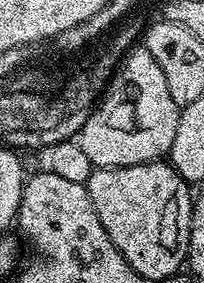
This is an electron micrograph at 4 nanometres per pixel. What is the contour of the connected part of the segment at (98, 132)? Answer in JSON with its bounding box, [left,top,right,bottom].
[78,47,181,169]

